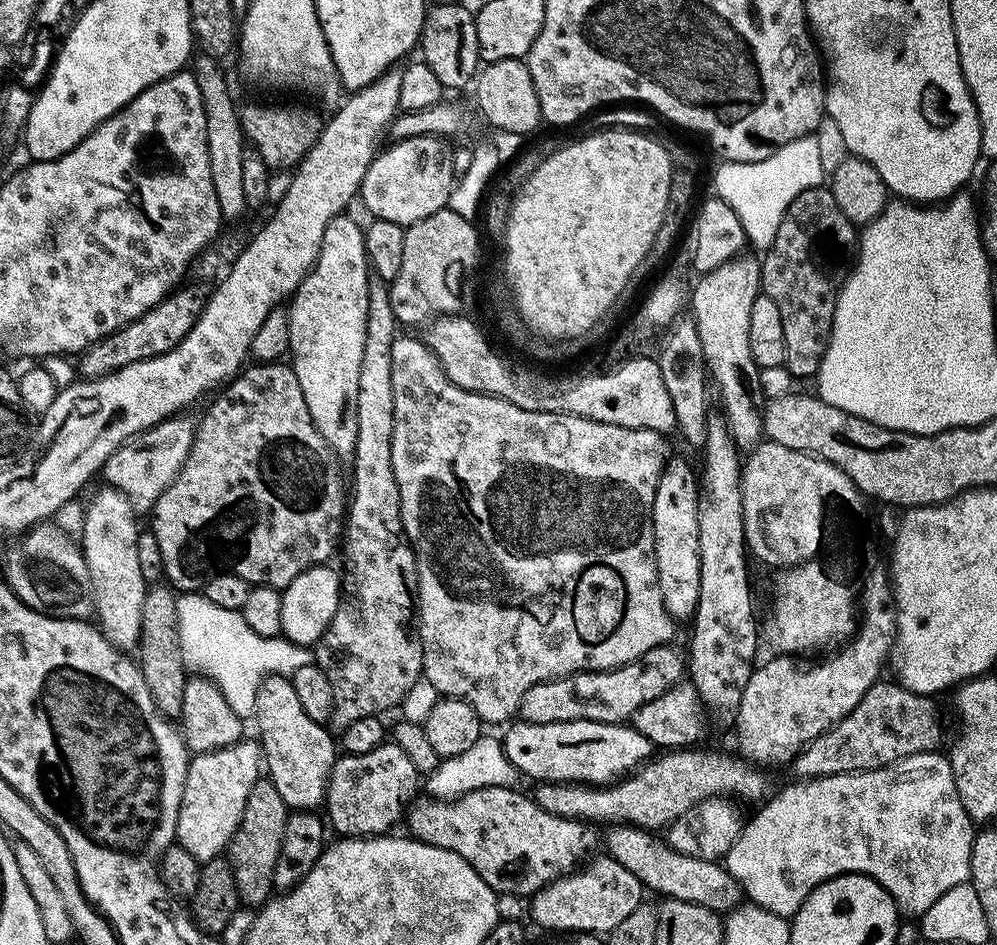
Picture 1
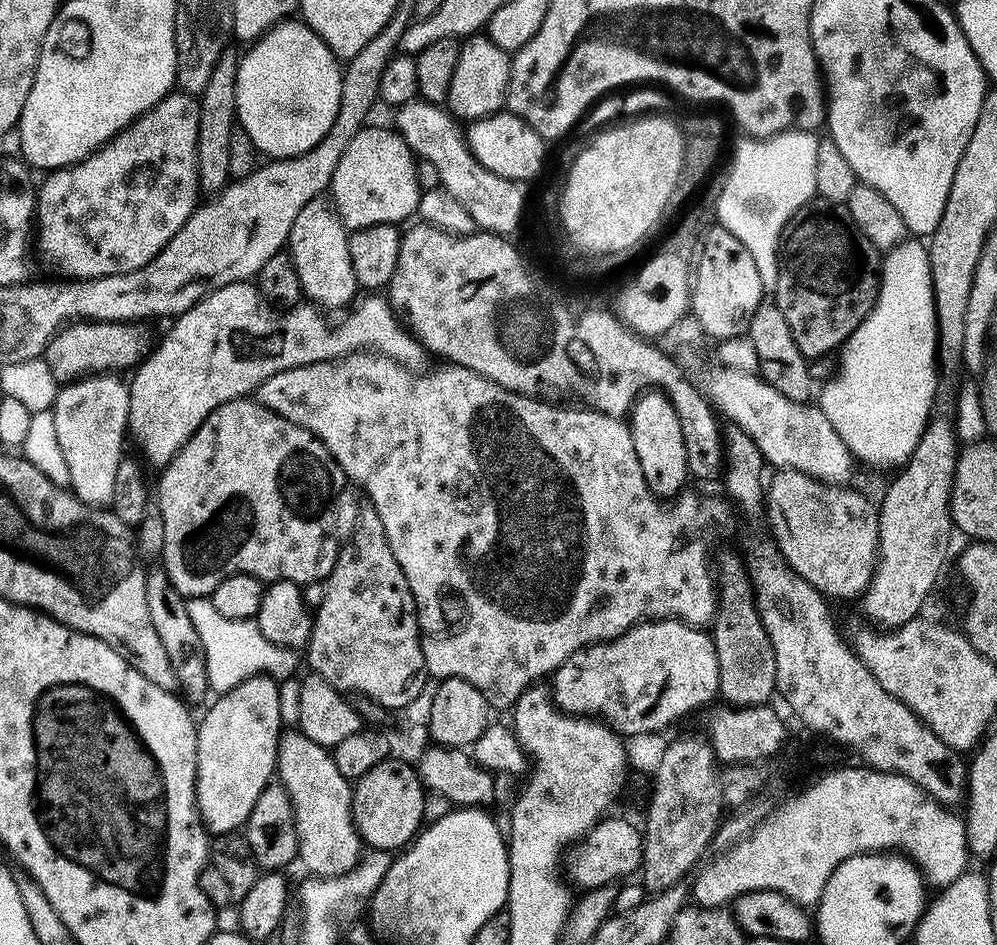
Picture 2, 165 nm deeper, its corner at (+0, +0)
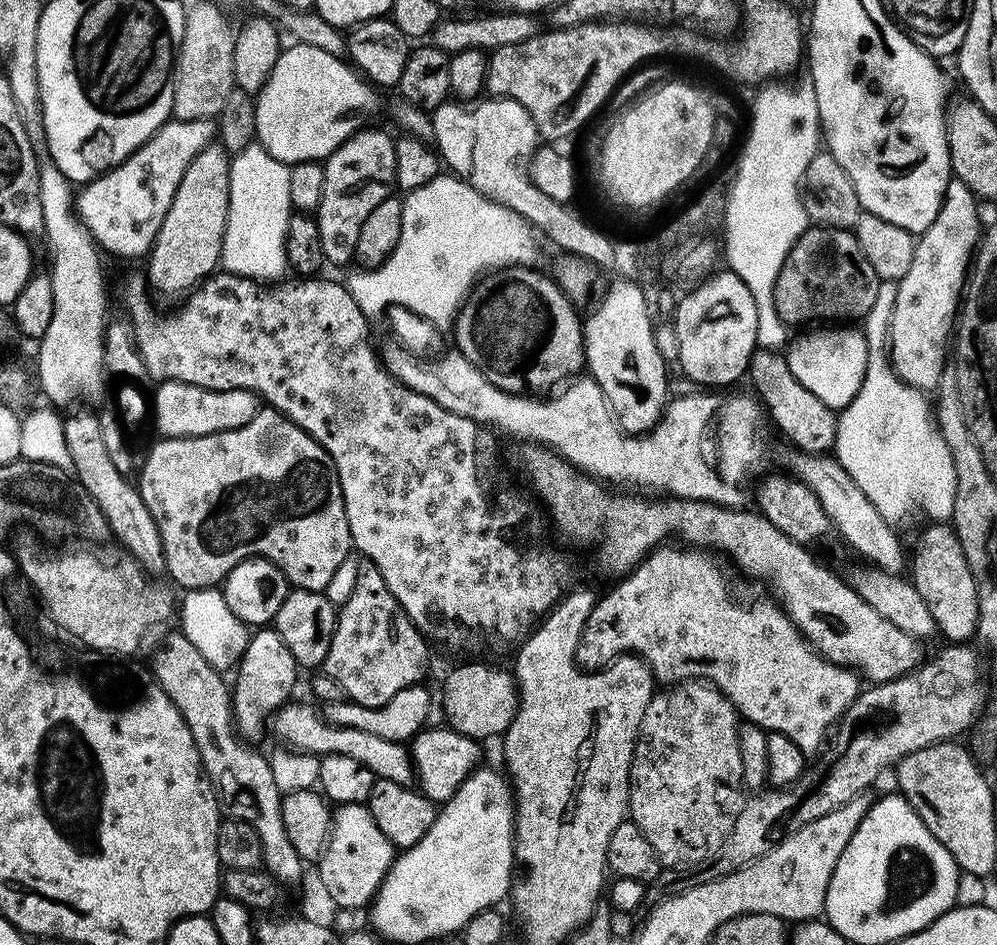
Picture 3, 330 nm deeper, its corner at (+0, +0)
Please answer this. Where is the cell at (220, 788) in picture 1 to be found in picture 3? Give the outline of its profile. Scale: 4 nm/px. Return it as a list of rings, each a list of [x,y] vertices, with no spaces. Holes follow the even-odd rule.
[[[260,626],[255,629],[248,637],[248,645],[246,646],[246,650],[240,656],[238,661],[238,668],[240,667],[240,673],[236,676],[236,684],[234,680],[234,687],[231,689],[232,694],[232,715],[234,717],[234,723],[236,726],[237,733],[245,741],[248,742],[256,742],[256,739],[259,738],[260,735],[263,734],[264,728],[266,732],[266,725],[269,723],[270,717],[275,713],[277,708],[283,707],[285,704],[289,703],[290,697],[288,696],[291,694],[292,691],[296,688],[296,672],[298,673],[298,665],[296,663],[296,659],[294,658],[294,654],[290,654],[290,649],[286,646],[286,642],[282,642],[282,638],[279,634],[277,634],[275,627],[272,626]]]

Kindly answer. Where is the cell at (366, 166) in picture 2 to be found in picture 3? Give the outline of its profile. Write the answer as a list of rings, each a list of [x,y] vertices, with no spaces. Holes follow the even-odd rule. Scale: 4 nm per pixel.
[[[376,126],[356,132],[323,161],[322,198],[314,215],[318,234],[322,234],[322,254],[329,265],[353,263],[362,222],[366,222],[370,210],[374,210],[378,202],[394,192],[396,140],[372,127]]]

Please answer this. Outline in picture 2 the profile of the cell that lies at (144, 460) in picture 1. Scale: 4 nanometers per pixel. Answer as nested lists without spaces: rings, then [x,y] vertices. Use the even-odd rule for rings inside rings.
[[[251,279],[230,282],[229,285],[213,290],[208,296],[201,298],[192,308],[186,310],[171,321],[170,325],[172,325],[172,329],[165,334],[164,341],[162,341],[157,348],[155,345],[154,350],[149,351],[148,355],[140,361],[135,371],[131,373],[131,376],[133,376],[132,380],[130,379],[130,385],[128,387],[128,393],[130,394],[128,432],[130,433],[131,439],[132,436],[136,439],[136,444],[140,447],[141,454],[156,467],[156,470],[163,470],[167,468],[168,463],[172,461],[174,454],[178,454],[178,450],[196,433],[198,426],[202,426],[202,422],[206,422],[206,418],[214,409],[231,400],[238,400],[247,397],[249,394],[255,393],[260,385],[266,382],[266,378],[274,378],[274,374],[278,374],[282,370],[306,366],[307,364],[313,364],[319,360],[339,360],[341,356],[349,356],[351,352],[359,352],[361,350],[375,350],[383,353],[384,356],[391,357],[392,360],[397,360],[397,362],[402,365],[416,366],[416,363],[418,363],[423,356],[426,356],[424,345],[412,335],[411,331],[406,327],[405,321],[401,319],[396,309],[392,307],[391,303],[389,303],[383,295],[368,294],[365,296],[368,296],[365,300],[363,300],[363,298],[357,299],[355,303],[347,309],[344,315],[348,316],[342,317],[337,324],[331,324],[331,322],[324,317],[327,315],[325,315],[317,305],[311,302],[301,302],[295,306],[289,307],[287,311],[285,311],[288,313],[283,316],[282,313],[278,312],[280,311],[279,309],[274,308],[273,301],[267,299],[264,293],[260,291],[259,287],[257,287]]]

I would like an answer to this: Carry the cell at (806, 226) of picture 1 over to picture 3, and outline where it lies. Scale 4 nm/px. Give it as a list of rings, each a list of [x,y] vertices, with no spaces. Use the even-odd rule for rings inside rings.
[[[819,227],[805,228],[794,242],[776,279],[774,306],[788,326],[863,321],[870,314],[874,302],[878,302],[878,294],[882,290],[881,278],[864,256],[855,231]]]

